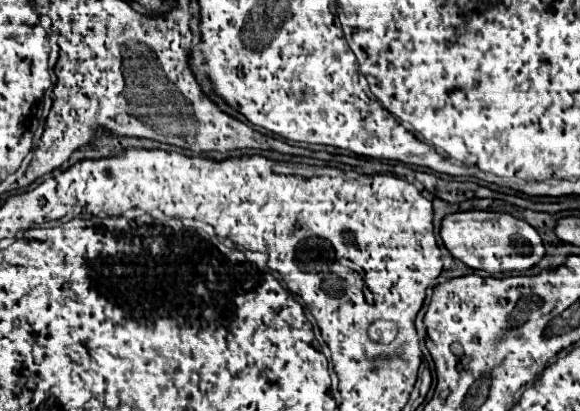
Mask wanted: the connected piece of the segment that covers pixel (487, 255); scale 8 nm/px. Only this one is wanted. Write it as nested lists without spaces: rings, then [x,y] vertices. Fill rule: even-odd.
[[[468,210],[448,214],[440,224],[440,238],[446,250],[456,260],[488,274],[528,270],[544,256],[544,244],[540,240],[540,234],[526,220],[520,220],[508,212]]]

